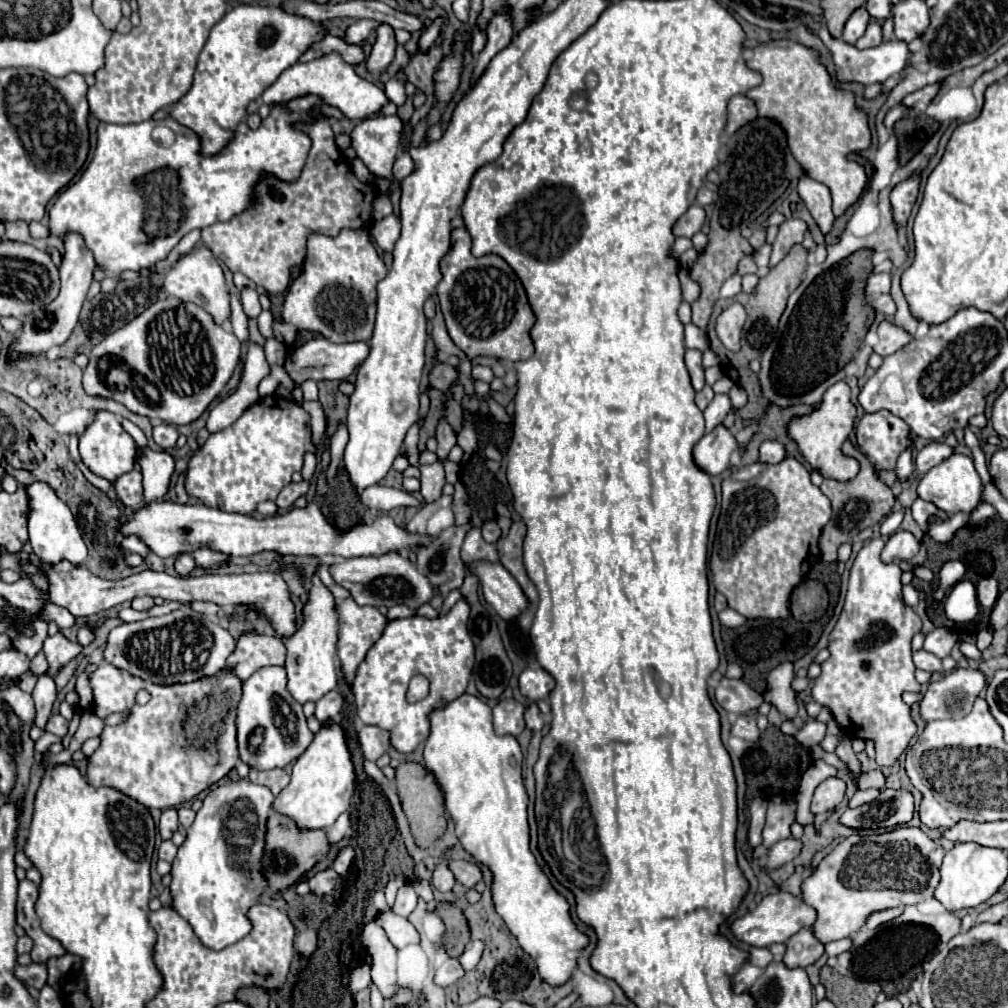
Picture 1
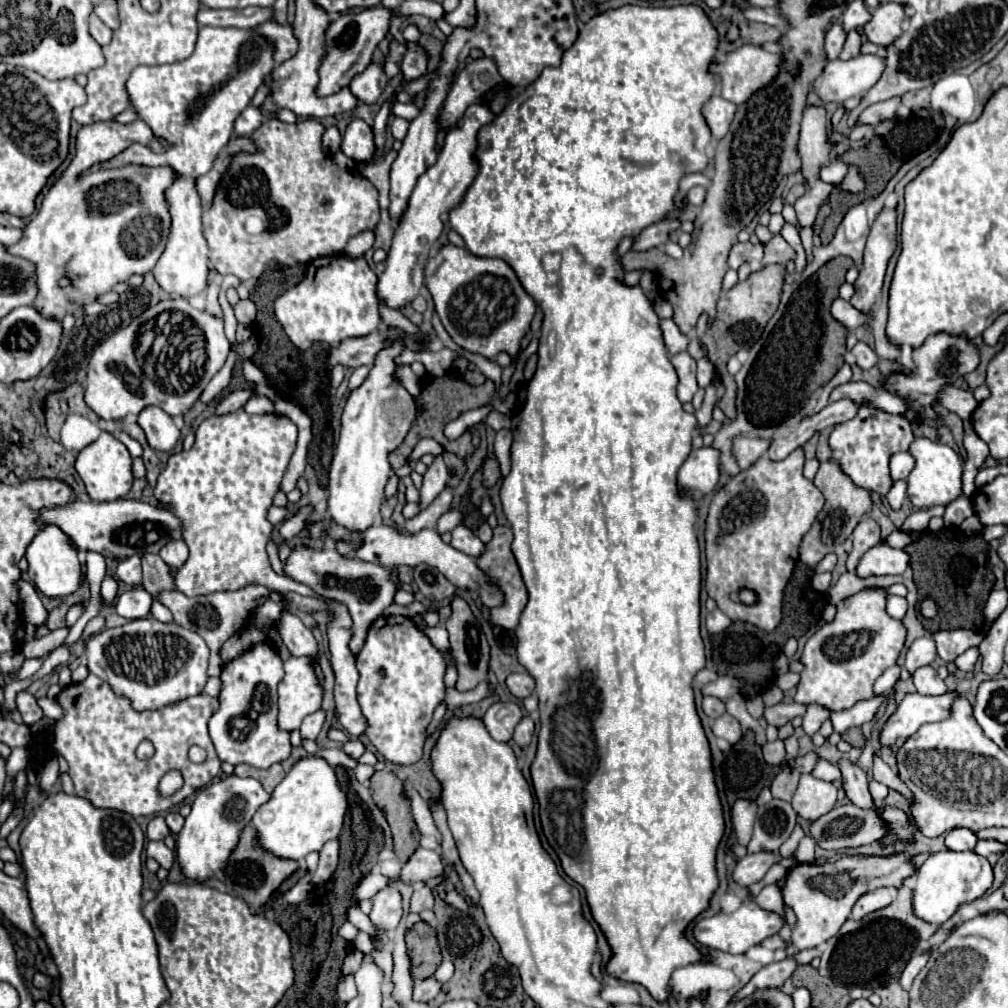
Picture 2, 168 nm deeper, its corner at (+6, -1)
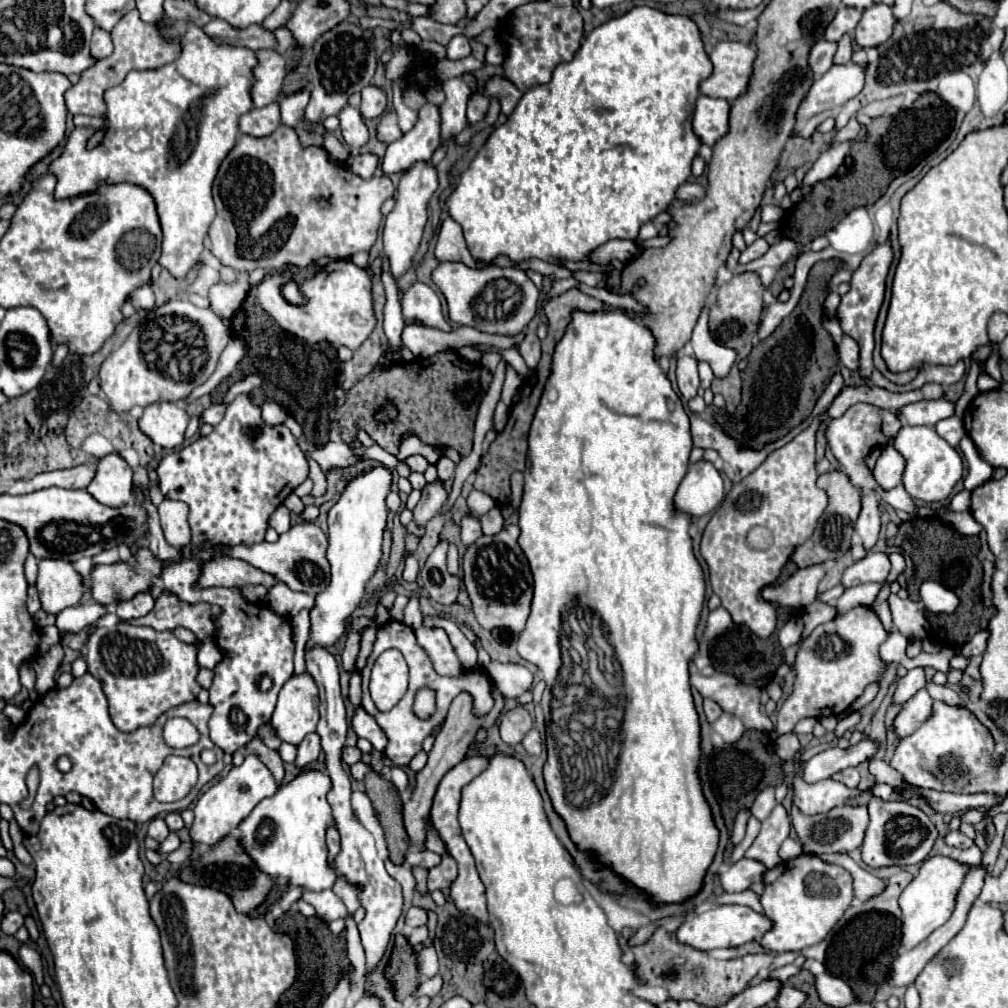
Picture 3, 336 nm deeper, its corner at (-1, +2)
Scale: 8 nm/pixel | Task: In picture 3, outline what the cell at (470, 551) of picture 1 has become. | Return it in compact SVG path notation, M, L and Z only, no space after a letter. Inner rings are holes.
M471 513L463 515L461 519L461 541L465 547L469 547L471 543L475 543L475 539L479 539L483 533L481 533L481 525L479 525L479 519Z

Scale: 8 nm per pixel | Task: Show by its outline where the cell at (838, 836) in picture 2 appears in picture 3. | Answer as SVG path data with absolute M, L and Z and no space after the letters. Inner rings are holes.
M843 805L843 807L831 809L825 815L803 815L801 811L791 809L789 817L791 817L791 825L795 829L797 841L801 841L801 845L803 845L803 853L815 853L815 855L853 851L853 849L861 847L863 835L867 829L867 807Z

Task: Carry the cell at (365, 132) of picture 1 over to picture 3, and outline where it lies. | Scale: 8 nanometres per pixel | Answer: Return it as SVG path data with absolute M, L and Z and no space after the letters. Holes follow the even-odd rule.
M345 105L339 113L339 125L341 125L341 131L343 131L343 139L349 147L363 147L369 139L369 131L363 123L363 117L359 113L359 109L351 107L351 105Z

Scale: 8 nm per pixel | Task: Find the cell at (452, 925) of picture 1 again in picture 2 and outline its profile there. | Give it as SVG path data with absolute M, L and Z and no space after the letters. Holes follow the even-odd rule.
M418 922L410 930L408 950L412 956L412 974L414 978L428 978L442 964L440 944L436 930L428 922Z

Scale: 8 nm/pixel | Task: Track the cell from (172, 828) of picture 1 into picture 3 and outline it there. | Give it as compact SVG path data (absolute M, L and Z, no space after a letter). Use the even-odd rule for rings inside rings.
M155 817L151 823L149 823L149 829L147 829L147 835L153 837L155 841L163 841L167 835L169 835L169 829L165 825L165 821L161 817Z

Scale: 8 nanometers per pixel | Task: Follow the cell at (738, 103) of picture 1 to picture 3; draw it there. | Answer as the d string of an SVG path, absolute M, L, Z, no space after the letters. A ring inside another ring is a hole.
M699 95L695 103L693 133L705 145L715 145L729 131L729 103L725 99L713 99Z

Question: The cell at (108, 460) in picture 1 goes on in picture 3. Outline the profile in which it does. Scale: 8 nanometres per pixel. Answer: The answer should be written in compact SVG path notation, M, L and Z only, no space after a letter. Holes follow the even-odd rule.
M111 453L99 459L97 475L87 485L87 491L107 507L123 507L133 503L131 497L133 487L133 471L123 457Z

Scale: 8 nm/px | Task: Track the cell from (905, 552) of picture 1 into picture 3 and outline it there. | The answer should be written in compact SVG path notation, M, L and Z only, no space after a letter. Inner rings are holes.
M869 553L865 559L853 563L843 573L841 585L849 589L849 587L869 583L869 581L883 581L889 575L889 569L891 569L891 563L885 553Z

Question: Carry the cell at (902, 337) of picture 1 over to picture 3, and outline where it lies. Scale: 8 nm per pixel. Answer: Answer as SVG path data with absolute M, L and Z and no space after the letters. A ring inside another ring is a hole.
M843 335L841 343L835 347L835 351L837 351L837 357L839 357L839 363L841 363L841 365L845 365L845 367L851 369L851 371L857 371L859 345L857 345L851 337Z

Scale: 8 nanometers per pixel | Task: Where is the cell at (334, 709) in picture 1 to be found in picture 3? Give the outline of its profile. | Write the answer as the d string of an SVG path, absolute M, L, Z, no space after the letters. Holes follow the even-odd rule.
M311 733L311 735L307 735L307 739L303 739L303 743L299 745L297 757L295 757L293 765L295 765L297 769L305 769L305 767L309 767L313 761L317 761L319 753L321 753L319 735L317 735L317 733Z

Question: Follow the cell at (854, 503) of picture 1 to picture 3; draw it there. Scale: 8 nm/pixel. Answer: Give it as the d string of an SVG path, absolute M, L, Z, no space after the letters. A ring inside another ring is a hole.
M831 471L831 473L819 475L817 487L821 487L827 493L829 505L827 505L825 513L821 515L821 519L815 527L815 533L791 553L791 561L799 569L809 567L809 565L817 565L817 563L825 563L829 559L839 559L845 551L849 551L849 547L851 547L851 527L853 527L853 523L859 515L859 507L861 507L859 489L851 485L851 481L847 479L847 475L843 475L843 471Z

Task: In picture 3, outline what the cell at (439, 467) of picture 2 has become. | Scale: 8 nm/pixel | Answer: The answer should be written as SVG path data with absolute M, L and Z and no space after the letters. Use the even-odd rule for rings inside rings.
M441 481L427 485L423 489L421 501L413 509L413 521L417 525L425 525L429 519L433 519L439 513L439 509L443 507L445 501L447 501L447 491L445 491L445 487L443 487Z

